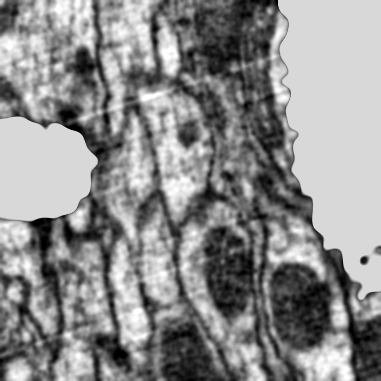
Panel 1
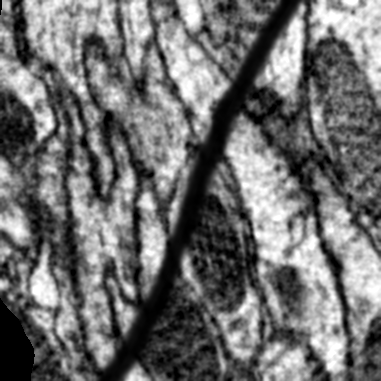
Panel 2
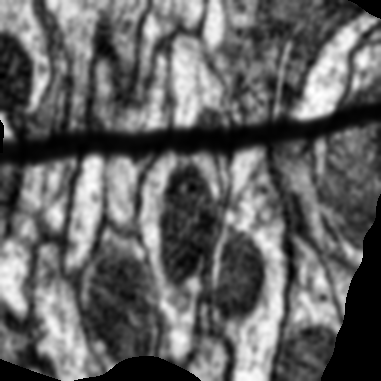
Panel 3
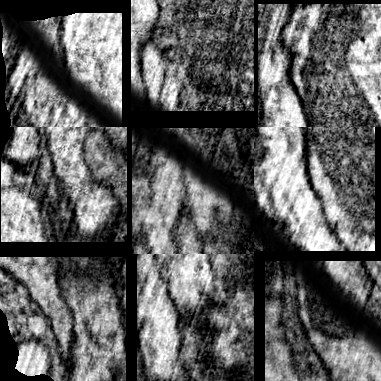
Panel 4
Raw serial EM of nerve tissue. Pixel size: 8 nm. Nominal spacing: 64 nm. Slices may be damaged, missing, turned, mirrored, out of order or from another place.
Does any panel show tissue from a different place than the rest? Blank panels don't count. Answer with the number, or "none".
none

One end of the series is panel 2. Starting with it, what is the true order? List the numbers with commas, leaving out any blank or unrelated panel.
2, 3, 1, 4

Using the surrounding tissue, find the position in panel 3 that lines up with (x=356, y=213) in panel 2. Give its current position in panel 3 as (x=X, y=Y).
(x=325, y=230)

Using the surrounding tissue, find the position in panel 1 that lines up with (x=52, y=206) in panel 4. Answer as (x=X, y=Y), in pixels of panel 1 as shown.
(x=43, y=227)

